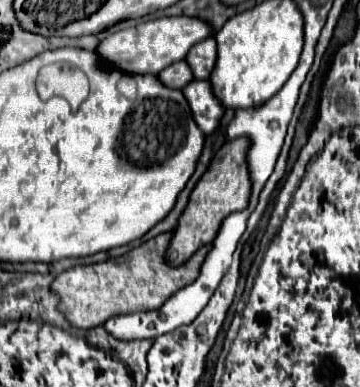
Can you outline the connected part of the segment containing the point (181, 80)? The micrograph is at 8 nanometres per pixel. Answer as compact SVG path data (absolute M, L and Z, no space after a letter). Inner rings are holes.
M180 61L180 63L172 63L172 67L166 67L166 69L160 71L156 77L158 77L166 87L182 89L182 87L186 87L186 85L192 81L192 71L188 69L188 63L186 63L186 61Z

